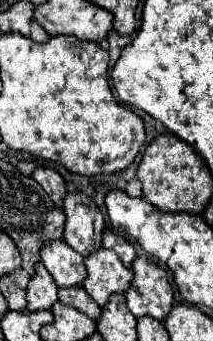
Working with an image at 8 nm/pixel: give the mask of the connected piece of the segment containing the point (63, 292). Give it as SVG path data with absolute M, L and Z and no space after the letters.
M62 287L58 291L58 299L60 299L60 303L82 311L92 321L98 321L98 315L102 315L102 309L94 303L94 299L82 287Z

